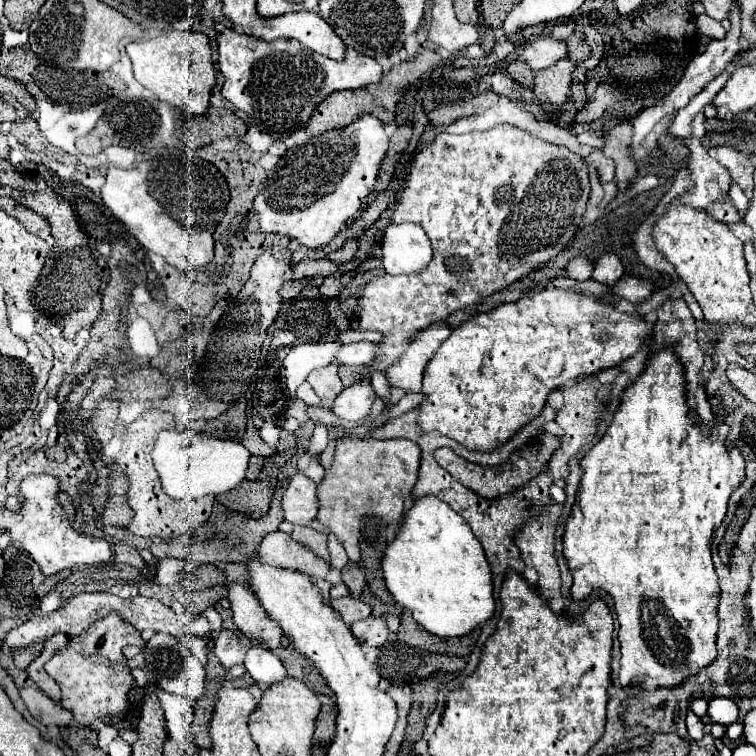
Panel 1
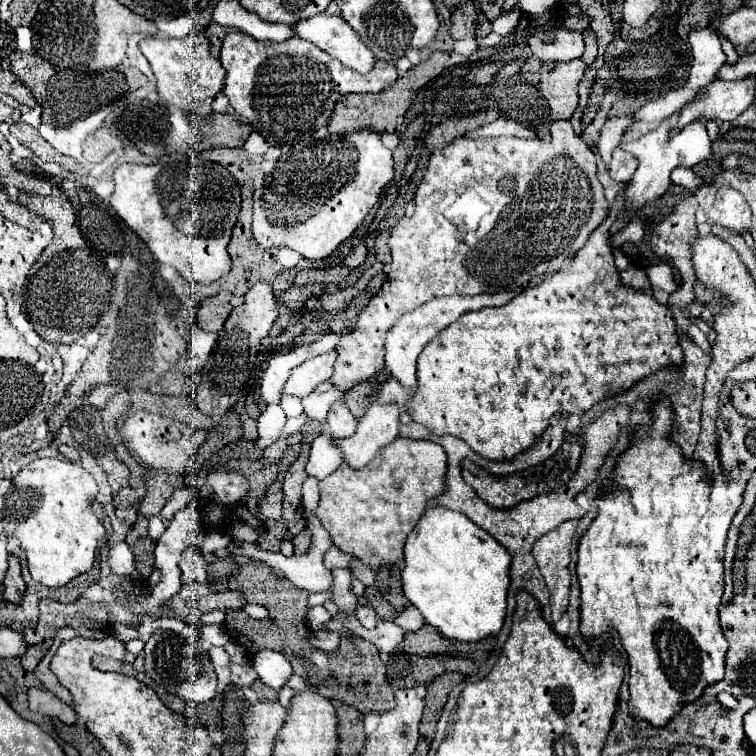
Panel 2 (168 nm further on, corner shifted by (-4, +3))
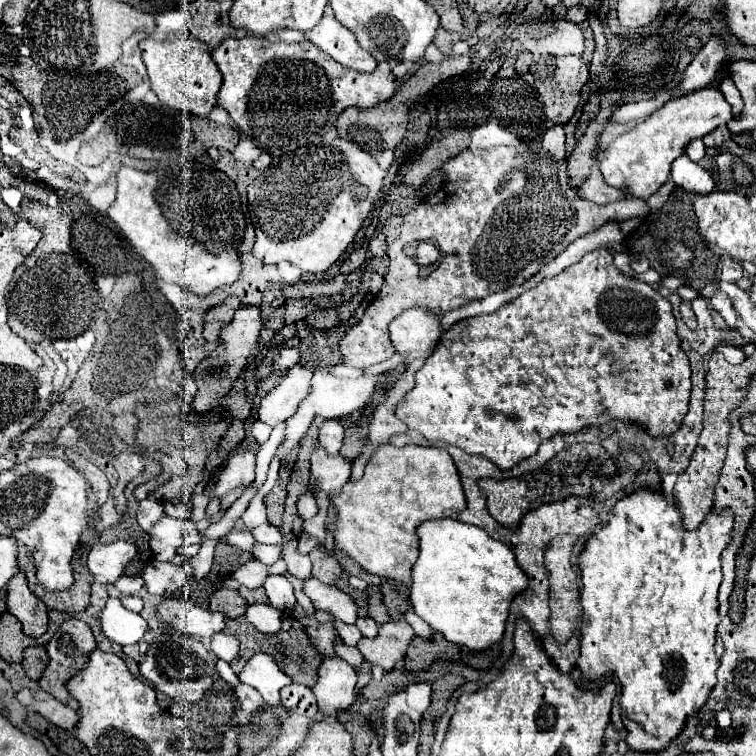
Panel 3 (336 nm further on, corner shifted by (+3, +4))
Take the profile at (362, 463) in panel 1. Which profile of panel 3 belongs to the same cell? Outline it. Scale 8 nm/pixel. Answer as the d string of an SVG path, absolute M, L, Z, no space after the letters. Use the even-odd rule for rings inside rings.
M391 443L379 447L365 467L365 475L359 481L347 481L343 491L331 497L331 505L337 509L335 521L329 525L329 531L335 539L335 547L355 559L365 571L389 577L395 581L411 579L411 565L417 559L417 535L415 527L425 519L449 517L453 511L461 511L465 507L465 497L459 481L457 467L449 453L439 447L421 447L421 445L405 445L395 447Z

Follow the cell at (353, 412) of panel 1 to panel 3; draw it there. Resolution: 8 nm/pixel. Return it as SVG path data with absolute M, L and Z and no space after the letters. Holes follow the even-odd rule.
M327 419L319 427L319 443L327 449L327 453L339 453L343 443L343 425L339 419Z

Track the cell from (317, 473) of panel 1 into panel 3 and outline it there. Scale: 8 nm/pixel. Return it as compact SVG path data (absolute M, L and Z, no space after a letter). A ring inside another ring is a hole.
M305 493L305 495L299 497L299 501L297 501L297 513L299 513L301 519L311 519L317 513L317 503L315 503L313 493Z

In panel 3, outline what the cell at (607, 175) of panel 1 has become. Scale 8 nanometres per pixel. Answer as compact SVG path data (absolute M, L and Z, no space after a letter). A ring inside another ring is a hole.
M713 87L697 89L685 93L683 97L667 101L647 121L643 121L633 131L617 137L607 145L599 165L605 181L611 187L617 189L627 187L631 193L635 193L635 197L647 199L669 179L671 163L679 155L683 155L687 141L703 137L713 129L717 129L719 125L725 125L733 117L731 109L733 107L727 103L723 93Z

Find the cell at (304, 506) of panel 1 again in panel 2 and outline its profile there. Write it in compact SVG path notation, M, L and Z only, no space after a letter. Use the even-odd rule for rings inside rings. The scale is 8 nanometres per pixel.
M316 516L308 518L308 520L306 520L306 526L308 526L308 530L312 532L312 544L310 544L308 552L301 556L293 554L287 557L280 552L263 550L253 544L234 540L228 544L227 549L231 553L245 556L252 560L263 561L270 567L284 570L286 578L288 578L296 588L300 588L300 590L306 590L306 592L324 592L324 590L330 590L330 588L332 588L332 572L324 566L322 556L324 556L324 552L332 546L332 540L328 538L328 532L322 528L322 524L320 524L320 520L318 520Z

